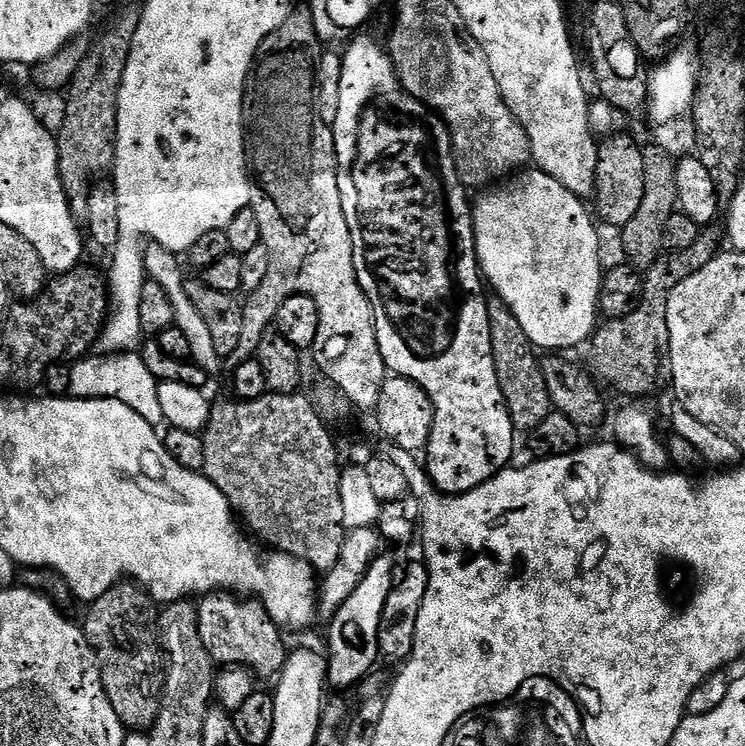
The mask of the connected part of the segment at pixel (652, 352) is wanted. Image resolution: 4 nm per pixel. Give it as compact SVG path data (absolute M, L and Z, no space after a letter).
M712 226L701 231L698 242L687 250L677 252L665 251L663 255L643 273L644 293L642 302L634 314L626 314L626 318L604 320L597 327L591 341L592 364L597 373L601 372L614 387L628 396L644 396L656 388L660 380L660 371L665 371L668 355L668 323L666 322L666 306L670 302L670 294L678 282L686 282L690 274L698 274L702 266L706 266L721 251L720 236Z

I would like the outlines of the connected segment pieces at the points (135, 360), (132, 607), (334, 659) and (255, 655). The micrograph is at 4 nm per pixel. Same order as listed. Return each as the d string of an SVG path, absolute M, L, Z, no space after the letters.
M128 352L118 356L94 357L82 358L71 367L70 394L80 400L110 399L124 402L153 427L161 427L164 424L164 415L158 399L159 381L150 374L143 355Z
M135 582L115 584L106 594L91 601L88 617L82 620L84 637L96 652L100 664L100 677L104 683L110 702L116 707L116 713L128 730L148 730L156 723L160 699L164 696L164 678L166 675L166 653L162 647L160 618L157 605L151 596Z
M385 554L377 555L368 567L368 573L362 578L362 582L358 582L358 590L354 590L354 594L350 594L350 598L346 598L346 602L336 611L332 617L328 628L328 652L326 651L326 659L328 662L328 679L327 683L336 687L336 690L344 690L340 688L352 688L361 683L365 678L373 675L376 660L381 659L380 647L378 646L378 626L382 622L382 610L386 606L386 598L390 598L390 590L394 583L394 572L392 576L392 560Z
M227 590L213 592L199 601L196 613L198 634L202 634L202 646L206 646L213 665L246 668L261 681L279 677L290 648L284 645L285 633L280 625L274 623L259 600L241 598Z

